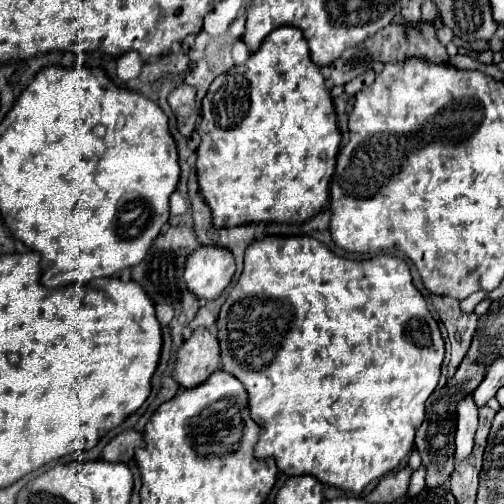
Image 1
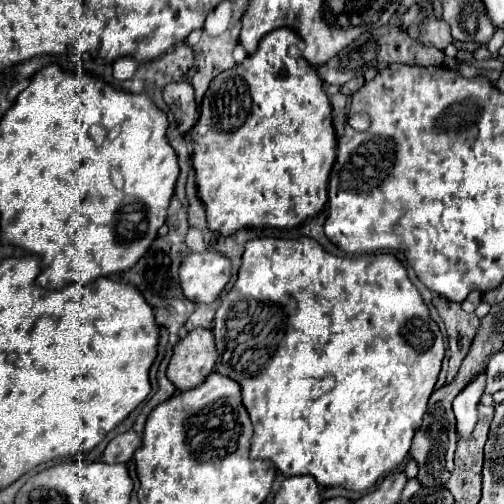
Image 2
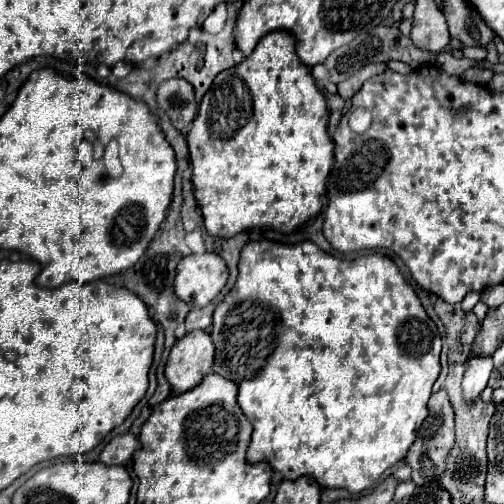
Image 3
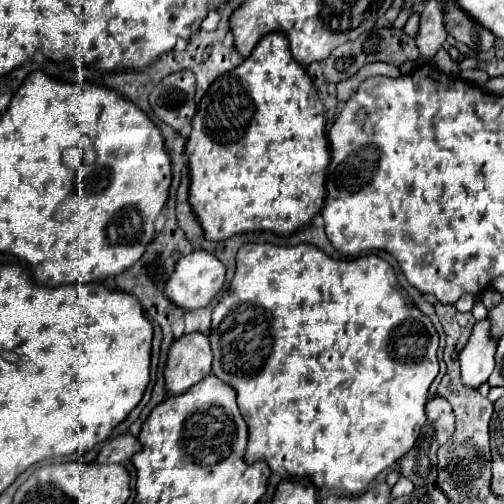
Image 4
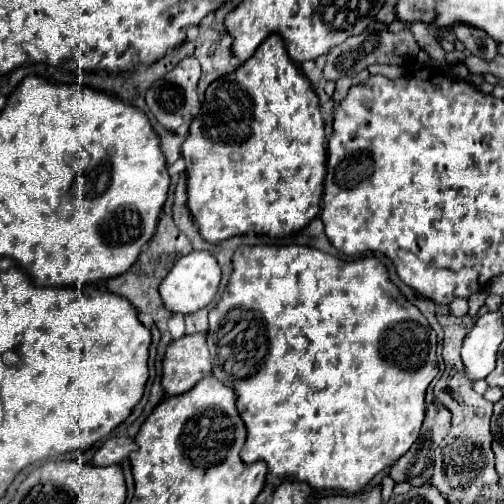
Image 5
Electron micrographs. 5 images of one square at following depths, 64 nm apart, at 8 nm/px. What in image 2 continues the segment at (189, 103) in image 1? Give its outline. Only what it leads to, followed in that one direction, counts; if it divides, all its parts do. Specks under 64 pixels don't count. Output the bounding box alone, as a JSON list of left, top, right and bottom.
[162,82,198,134]

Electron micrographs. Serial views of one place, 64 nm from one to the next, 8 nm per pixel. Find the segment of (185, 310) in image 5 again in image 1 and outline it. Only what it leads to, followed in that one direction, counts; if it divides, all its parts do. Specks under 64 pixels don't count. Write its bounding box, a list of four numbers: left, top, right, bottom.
[186,246,236,300]

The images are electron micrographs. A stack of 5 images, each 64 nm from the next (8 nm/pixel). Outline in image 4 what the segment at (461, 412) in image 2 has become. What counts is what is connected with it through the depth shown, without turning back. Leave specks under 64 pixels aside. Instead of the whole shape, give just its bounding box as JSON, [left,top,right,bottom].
[460,318,498,386]

